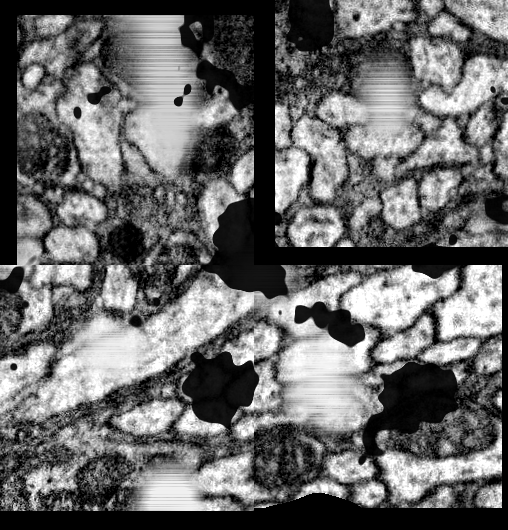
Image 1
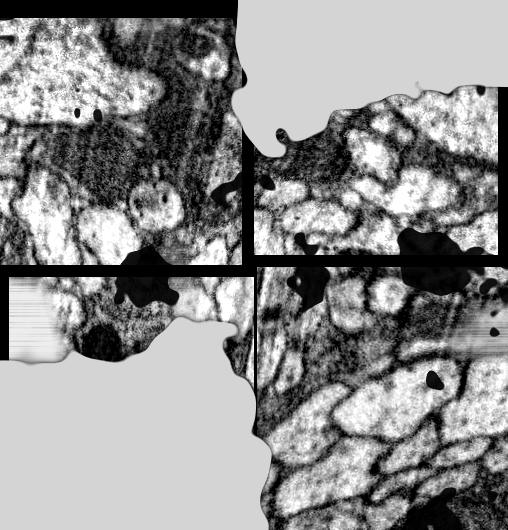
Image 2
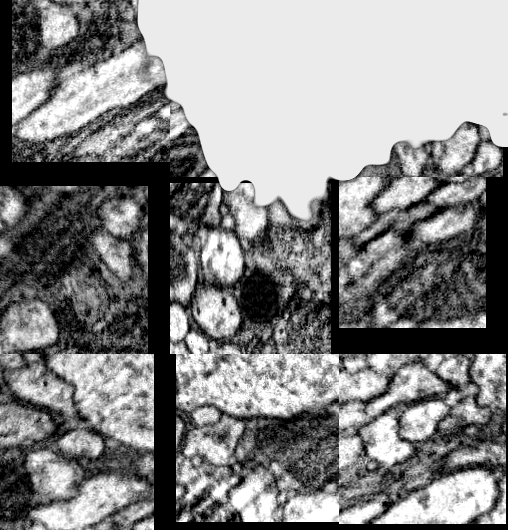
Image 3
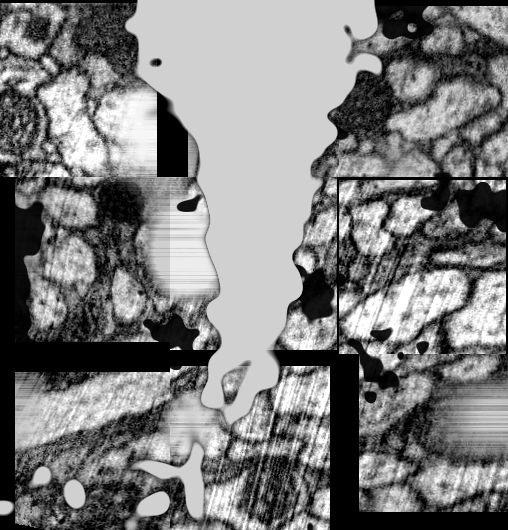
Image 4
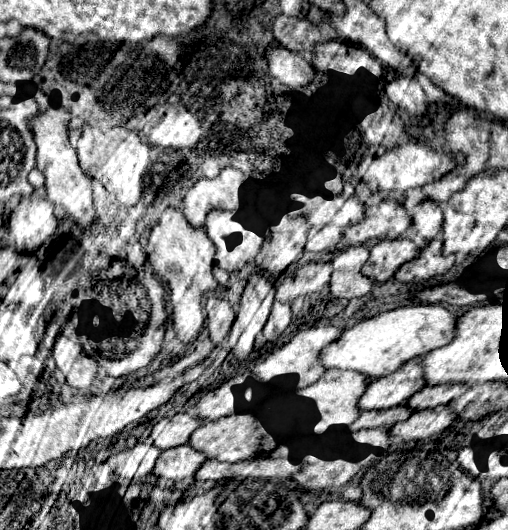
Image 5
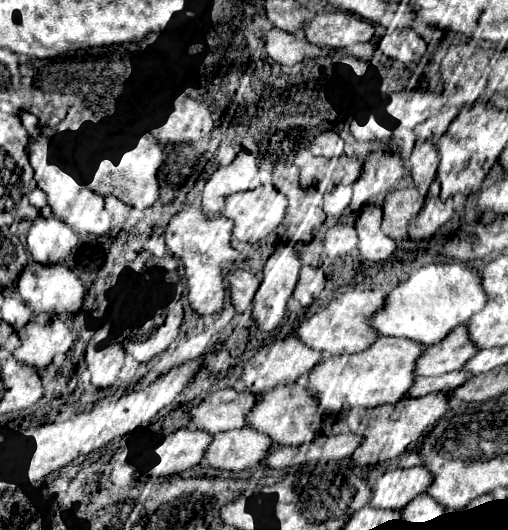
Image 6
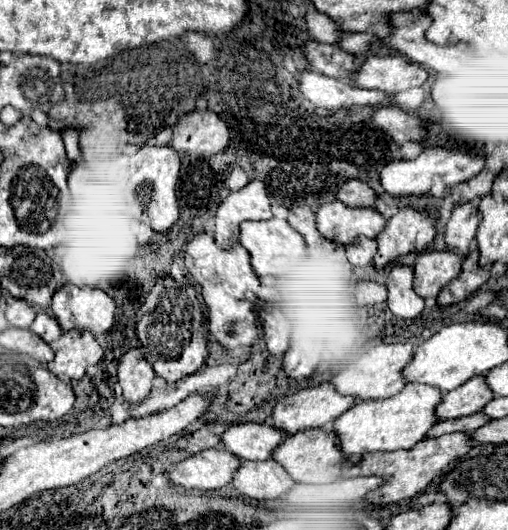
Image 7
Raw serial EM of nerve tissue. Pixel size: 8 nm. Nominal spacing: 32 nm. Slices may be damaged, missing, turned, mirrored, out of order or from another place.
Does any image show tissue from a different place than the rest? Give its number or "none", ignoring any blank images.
none

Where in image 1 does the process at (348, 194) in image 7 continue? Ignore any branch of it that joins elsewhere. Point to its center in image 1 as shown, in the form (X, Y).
(337, 109)

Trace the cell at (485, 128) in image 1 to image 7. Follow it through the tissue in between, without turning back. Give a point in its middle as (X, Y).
(464, 224)

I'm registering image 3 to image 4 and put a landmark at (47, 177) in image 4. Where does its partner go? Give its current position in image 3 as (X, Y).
(199, 279)

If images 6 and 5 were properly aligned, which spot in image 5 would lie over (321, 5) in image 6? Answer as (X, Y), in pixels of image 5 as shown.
(337, 33)

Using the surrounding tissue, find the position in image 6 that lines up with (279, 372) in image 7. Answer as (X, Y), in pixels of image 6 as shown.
(247, 332)

